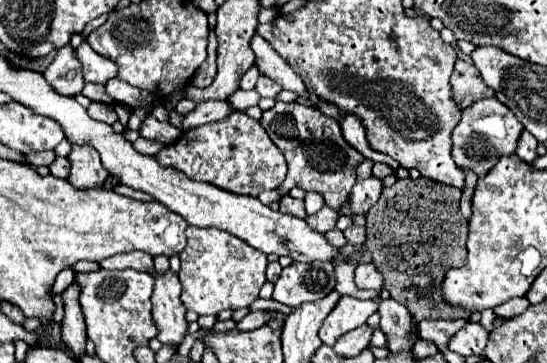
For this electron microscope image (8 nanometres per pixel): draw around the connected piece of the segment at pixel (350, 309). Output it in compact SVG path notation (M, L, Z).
M342 296L340 302L324 320L320 328L320 340L328 346L334 346L342 334L362 326L374 312L376 312L374 300L358 300L354 296Z

